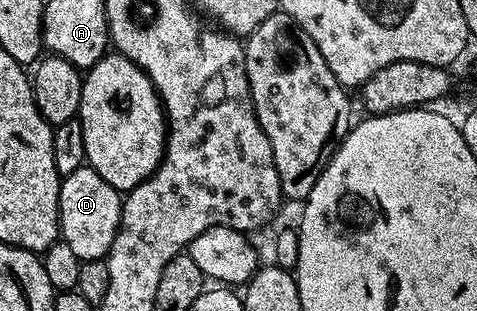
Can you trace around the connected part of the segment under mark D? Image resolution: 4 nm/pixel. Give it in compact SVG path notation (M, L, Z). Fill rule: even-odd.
M90 167L74 170L60 181L60 234L62 242L81 262L105 259L120 225L121 193Z

